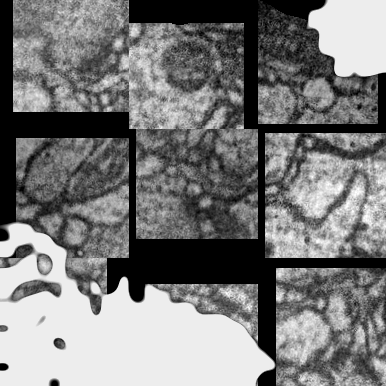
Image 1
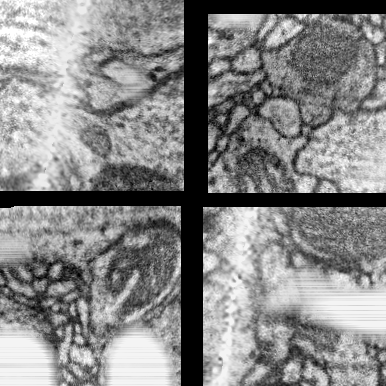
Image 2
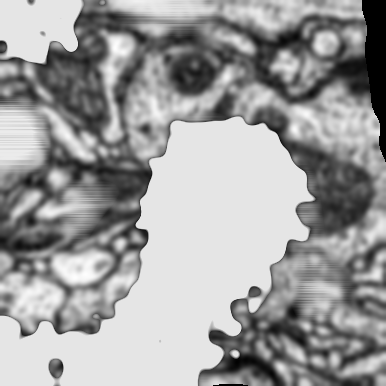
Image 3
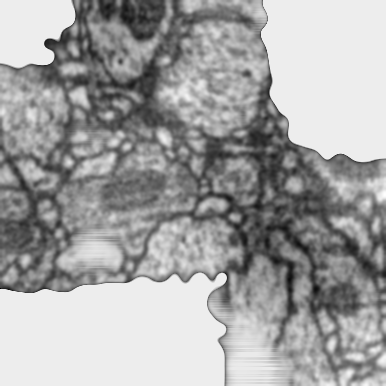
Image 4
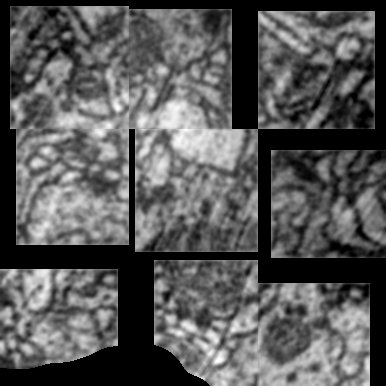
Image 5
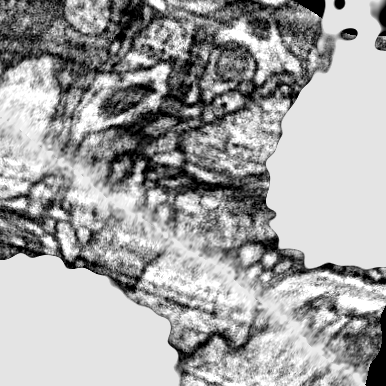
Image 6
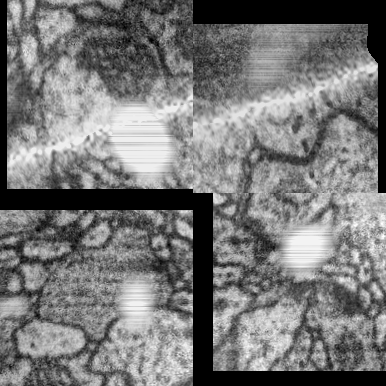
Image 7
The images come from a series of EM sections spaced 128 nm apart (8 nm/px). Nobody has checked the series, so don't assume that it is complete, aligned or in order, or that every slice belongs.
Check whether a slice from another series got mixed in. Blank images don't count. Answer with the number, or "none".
5

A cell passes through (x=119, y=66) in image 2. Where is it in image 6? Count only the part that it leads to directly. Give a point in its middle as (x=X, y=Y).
(x=256, y=30)

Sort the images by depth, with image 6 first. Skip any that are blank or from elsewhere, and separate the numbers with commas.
6, 1, 7, 4, 2, 3

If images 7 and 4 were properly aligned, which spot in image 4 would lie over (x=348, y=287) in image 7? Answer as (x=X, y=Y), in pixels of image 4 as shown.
(x=359, y=239)

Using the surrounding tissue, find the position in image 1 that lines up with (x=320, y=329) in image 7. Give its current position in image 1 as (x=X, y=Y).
(x=315, y=373)

